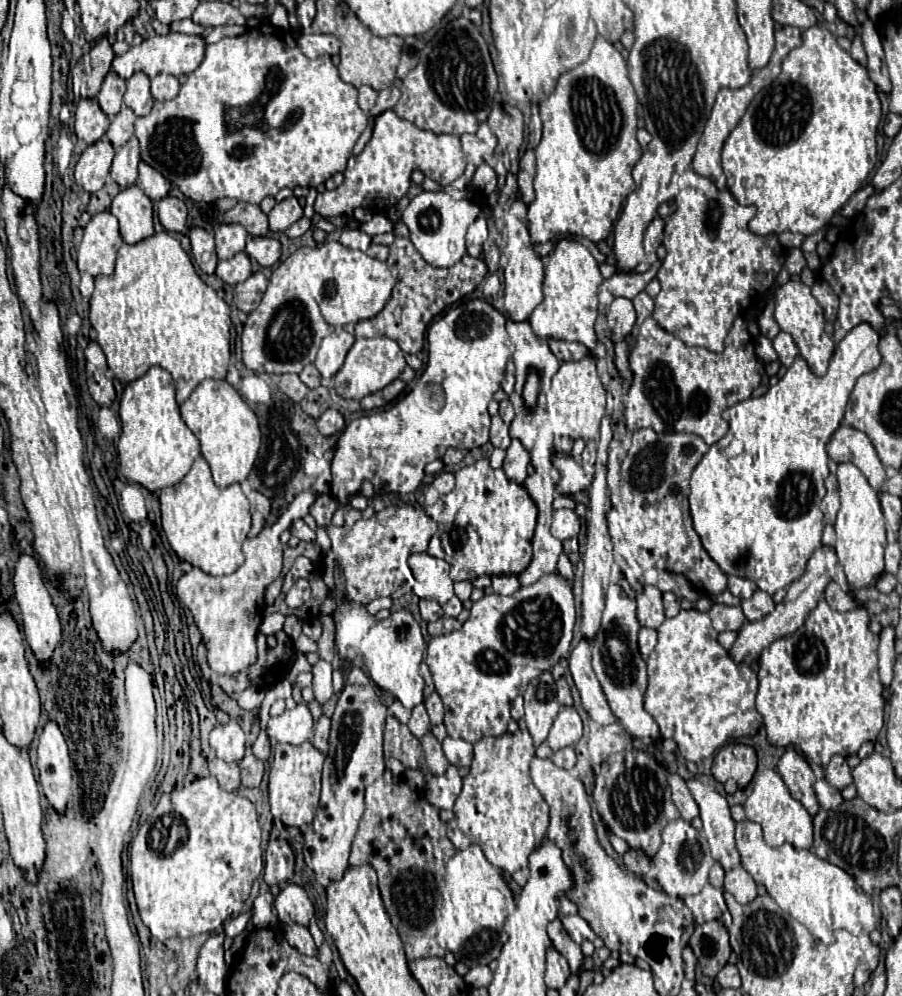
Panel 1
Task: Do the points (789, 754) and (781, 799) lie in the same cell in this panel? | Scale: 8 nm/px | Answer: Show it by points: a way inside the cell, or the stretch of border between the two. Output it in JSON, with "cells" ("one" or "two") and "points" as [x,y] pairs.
{"cells":"two","points":[[777,770],[782,776],[786,787],[790,790],[792,797],[800,801],[811,817],[813,817]]}

